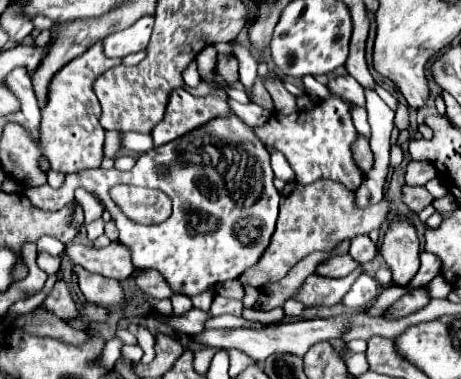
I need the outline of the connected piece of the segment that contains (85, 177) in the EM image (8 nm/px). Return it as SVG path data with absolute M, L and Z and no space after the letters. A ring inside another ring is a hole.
M219 116L169 144L163 144L159 148L141 154L137 158L137 164L129 172L121 172L115 168L83 170L77 174L67 174L65 182L59 188L51 188L49 184L43 184L43 186L25 186L23 192L29 198L29 202L39 210L59 210L67 202L73 202L73 192L79 186L83 186L89 192L97 192L105 210L113 216L119 228L119 242L125 242L129 248L133 248L133 266L139 270L153 268L161 272L161 276L171 284L173 290L185 296L195 296L211 284L239 278L241 272L253 266L269 246L269 238L275 230L275 220L279 212L277 210L279 194L273 184L273 178L275 176L269 166L269 152L263 146L263 142L257 138L253 128L247 126L239 116ZM117 184L153 186L165 192L173 200L173 214L165 222L151 226L125 220L125 214L109 196L109 190Z

